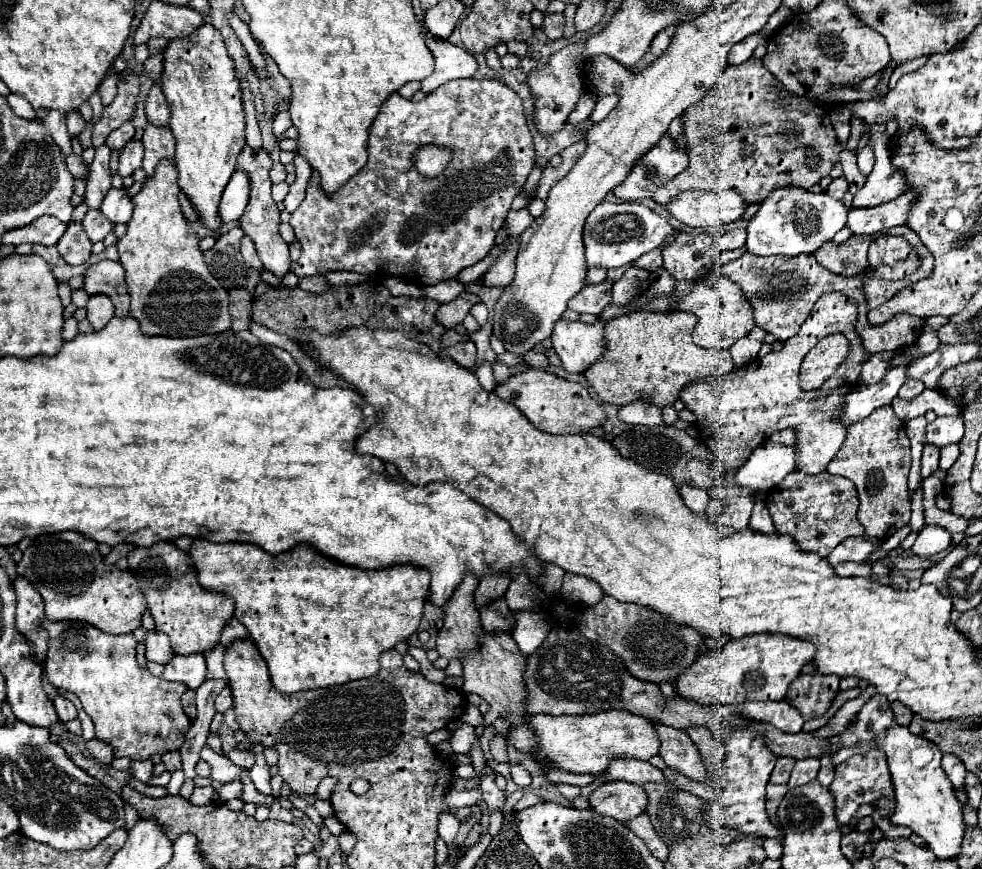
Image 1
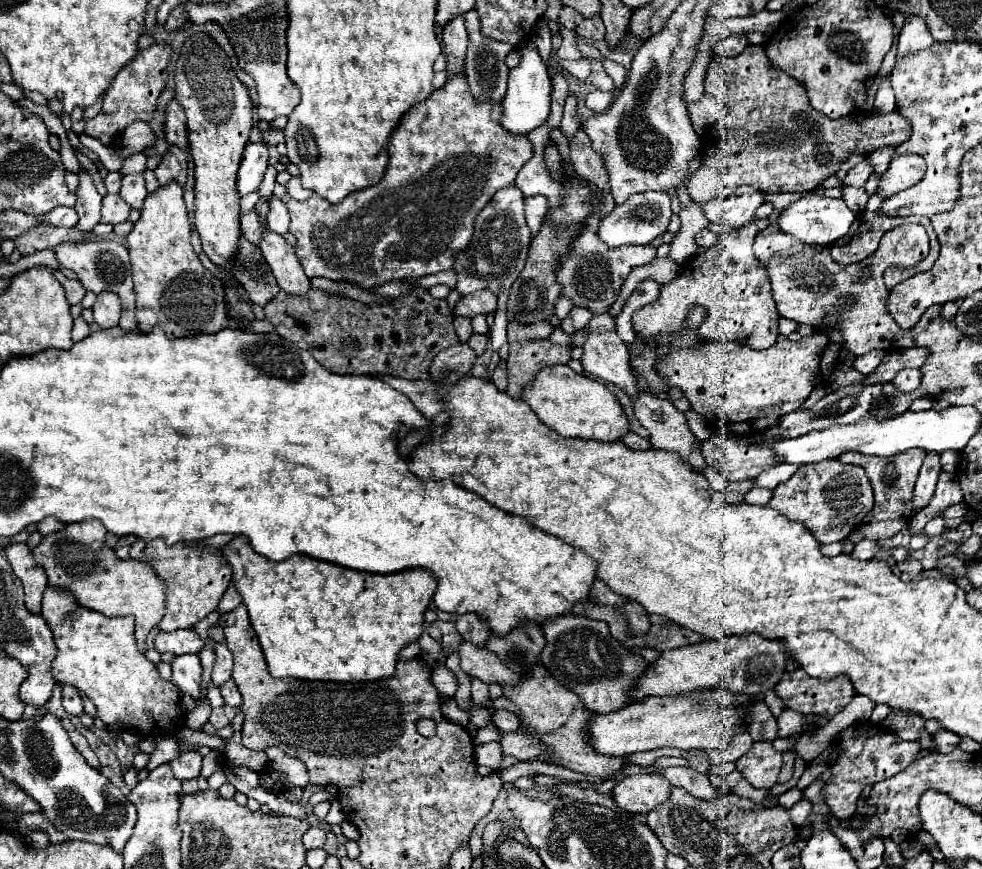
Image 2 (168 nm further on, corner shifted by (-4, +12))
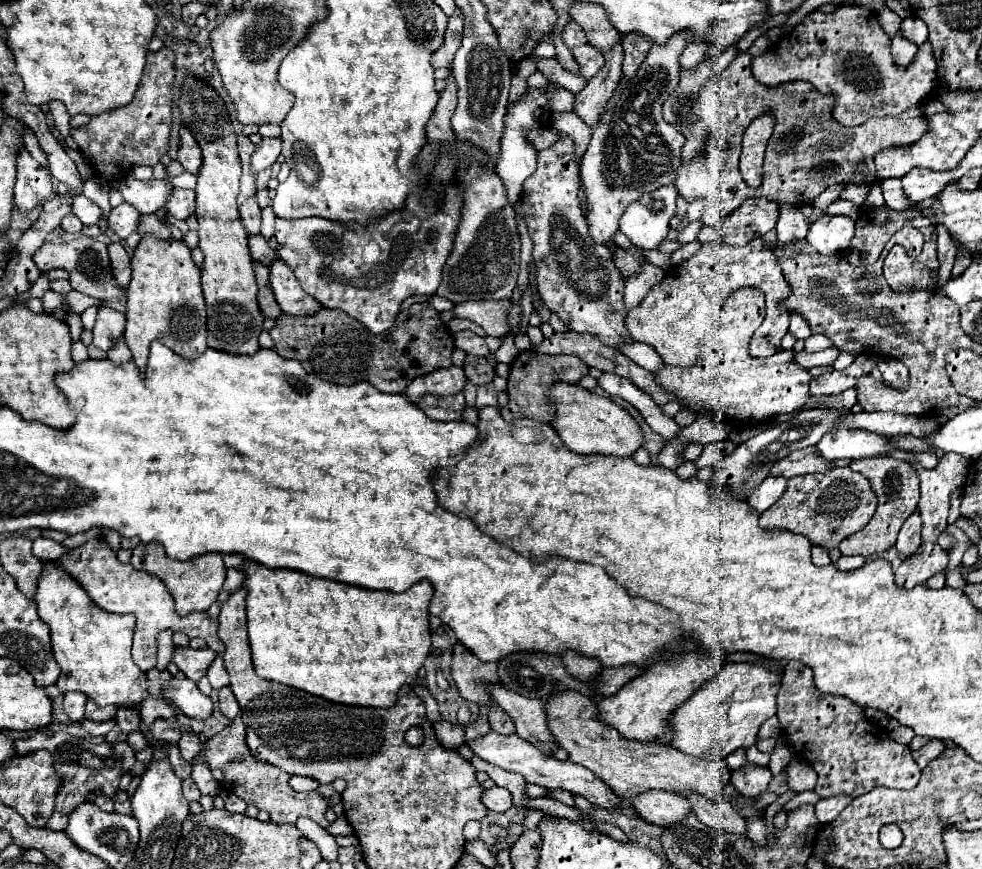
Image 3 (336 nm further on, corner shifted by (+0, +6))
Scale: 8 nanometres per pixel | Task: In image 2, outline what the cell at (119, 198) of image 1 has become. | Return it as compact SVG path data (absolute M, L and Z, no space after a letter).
M134 174L134 176L122 176L122 188L120 188L120 198L130 204L132 208L140 210L142 202L146 198L148 190L144 186L144 178L142 174Z

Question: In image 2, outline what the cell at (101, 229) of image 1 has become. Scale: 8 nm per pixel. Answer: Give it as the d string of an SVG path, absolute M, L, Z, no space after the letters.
M108 194L102 200L102 212L100 212L100 222L102 224L120 224L126 222L130 212L130 206L118 196L118 194Z

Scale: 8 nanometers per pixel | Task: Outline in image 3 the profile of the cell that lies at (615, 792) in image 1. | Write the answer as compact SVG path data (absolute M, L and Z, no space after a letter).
M660 790L638 794L632 804L642 820L658 826L670 826L692 814L692 806L686 798L682 798L680 794L666 794Z

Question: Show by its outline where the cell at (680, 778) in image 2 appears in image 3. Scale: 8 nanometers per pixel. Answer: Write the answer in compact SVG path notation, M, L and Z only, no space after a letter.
M706 798L688 800L694 806L694 814L702 824L736 836L746 836L746 820L732 808L730 802L710 802Z

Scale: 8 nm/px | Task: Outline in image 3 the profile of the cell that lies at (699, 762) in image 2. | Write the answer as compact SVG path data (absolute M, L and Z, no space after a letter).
M566 690L558 696L552 696L546 700L546 708L548 726L558 746L570 754L570 762L598 774L598 778L602 778L622 798L634 798L646 790L666 790L680 796L696 792L708 800L718 800L726 782L730 782L732 772L726 760L700 760L672 746L642 744L622 738L614 728L598 720L594 702L576 690Z

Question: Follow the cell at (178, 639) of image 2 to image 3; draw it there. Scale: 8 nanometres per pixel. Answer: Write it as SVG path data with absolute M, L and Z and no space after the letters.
M176 648L172 662L180 668L180 672L186 674L186 678L198 682L206 674L206 670L214 658L216 658L216 652L210 648L204 648L204 650Z

